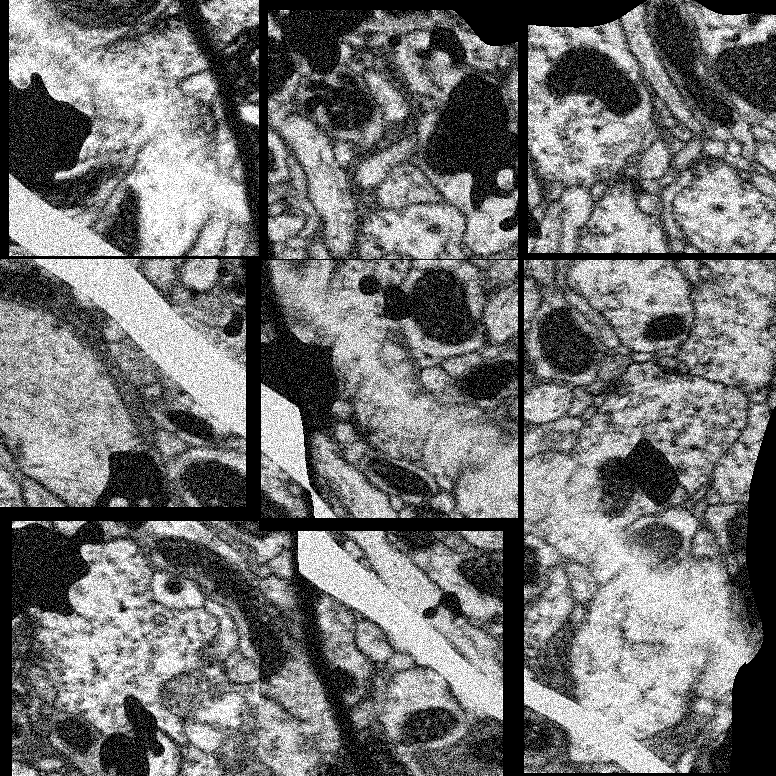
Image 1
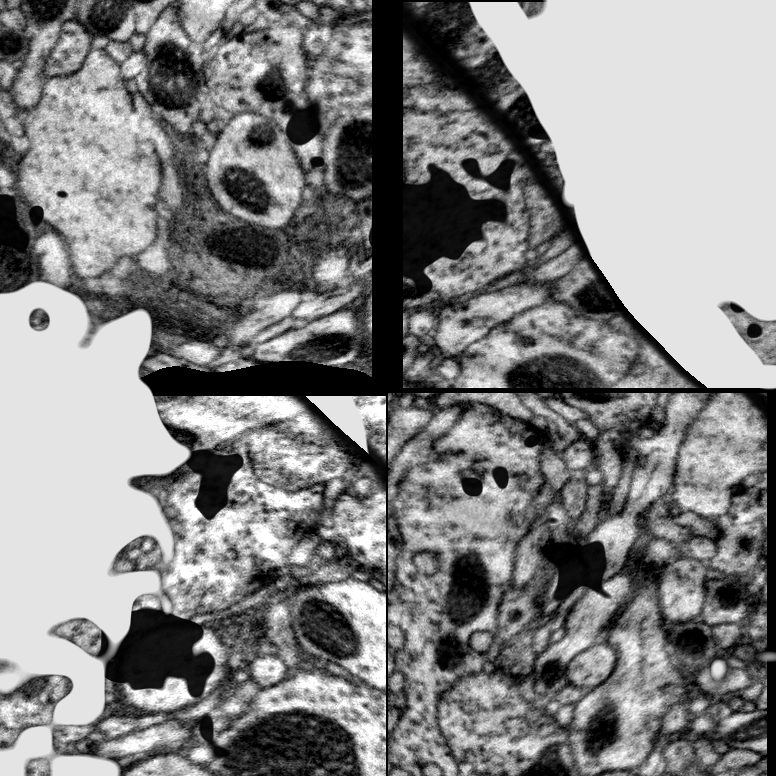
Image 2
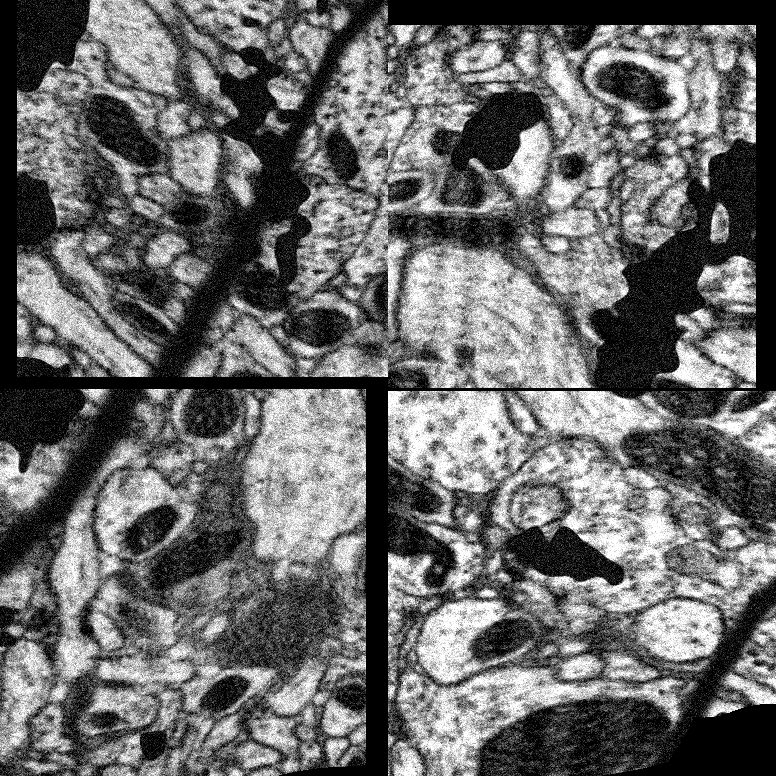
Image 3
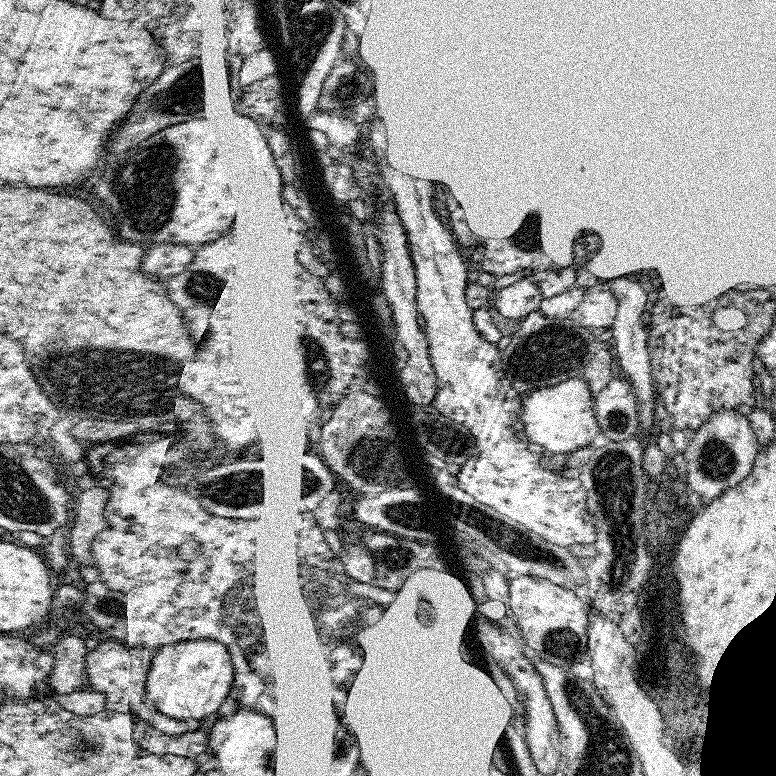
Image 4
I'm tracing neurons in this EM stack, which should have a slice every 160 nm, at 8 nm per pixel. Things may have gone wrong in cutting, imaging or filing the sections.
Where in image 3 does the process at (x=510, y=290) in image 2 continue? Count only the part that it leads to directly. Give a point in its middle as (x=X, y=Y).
(x=744, y=352)

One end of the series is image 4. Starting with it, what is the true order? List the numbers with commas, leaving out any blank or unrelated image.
4, 1, 3, 2

